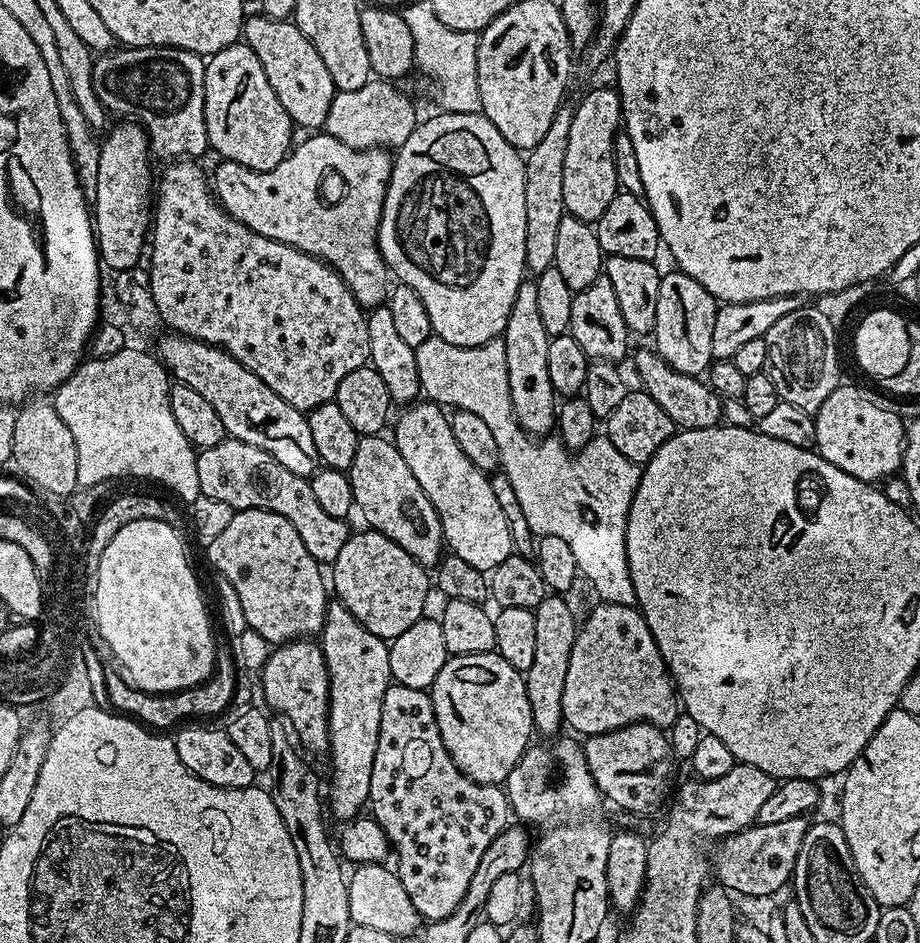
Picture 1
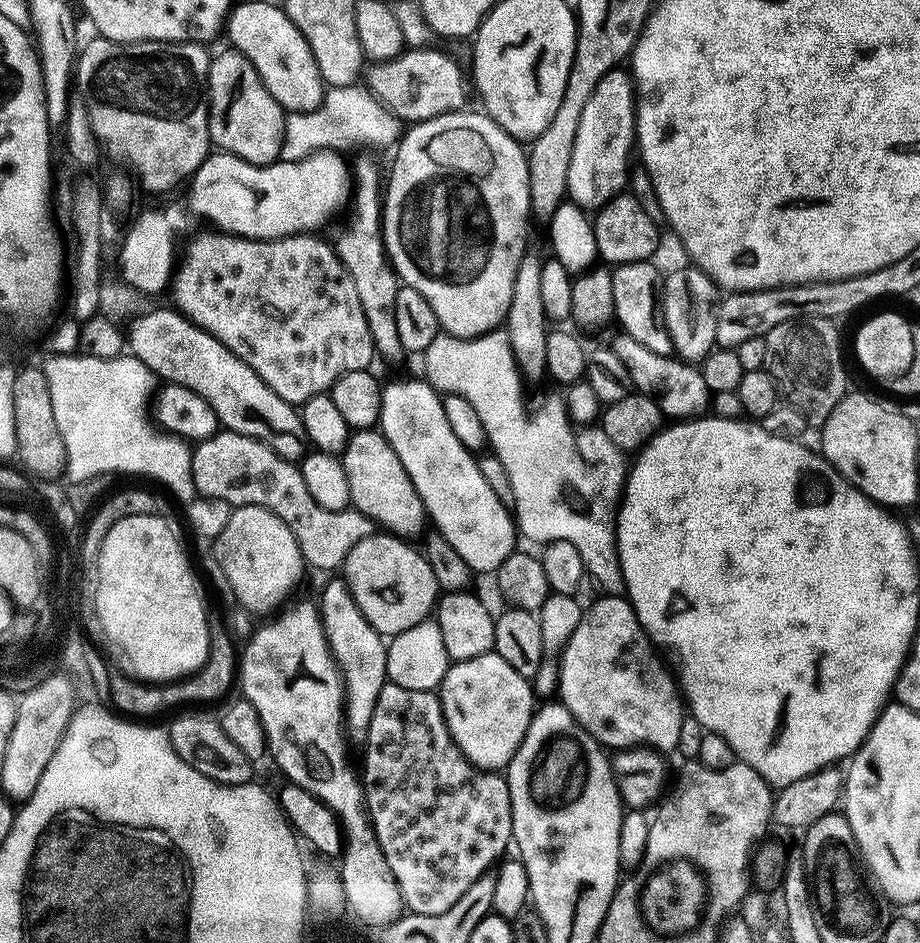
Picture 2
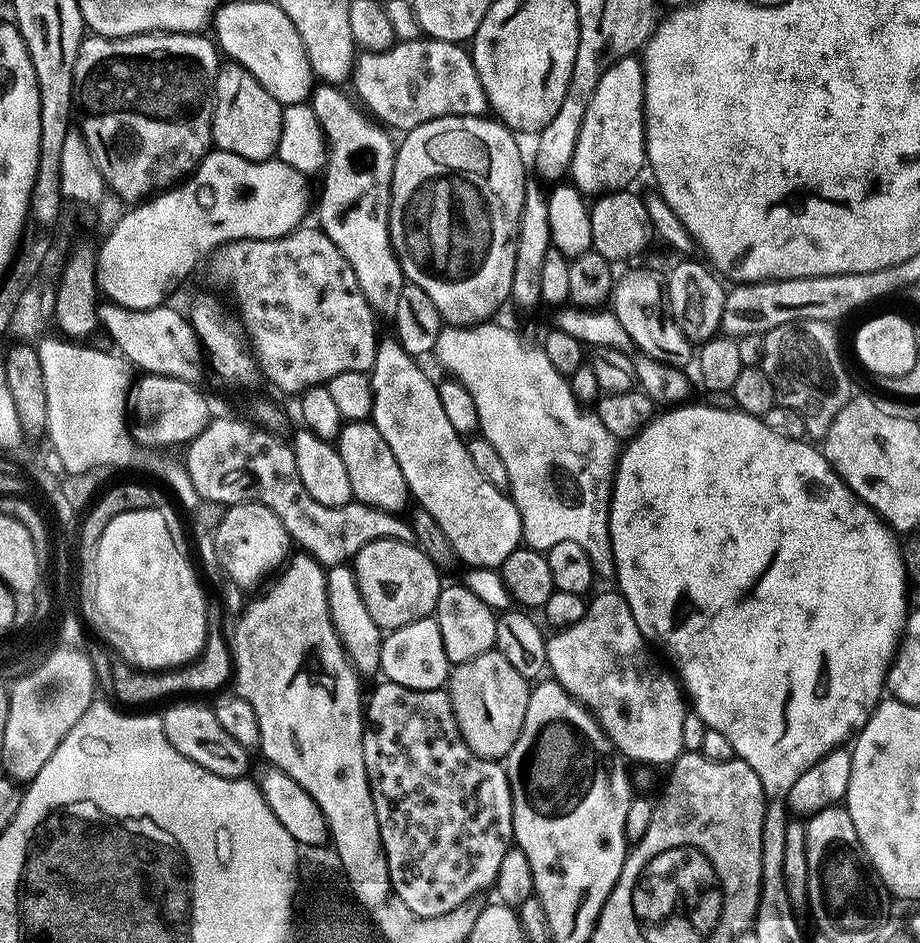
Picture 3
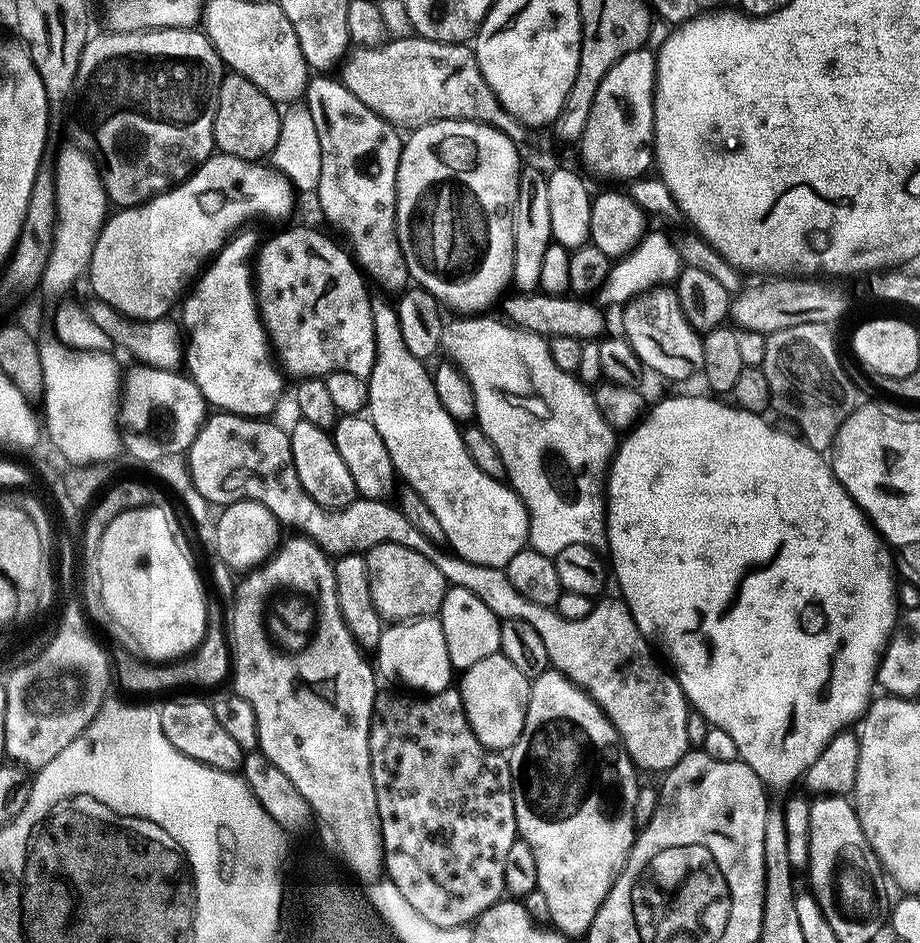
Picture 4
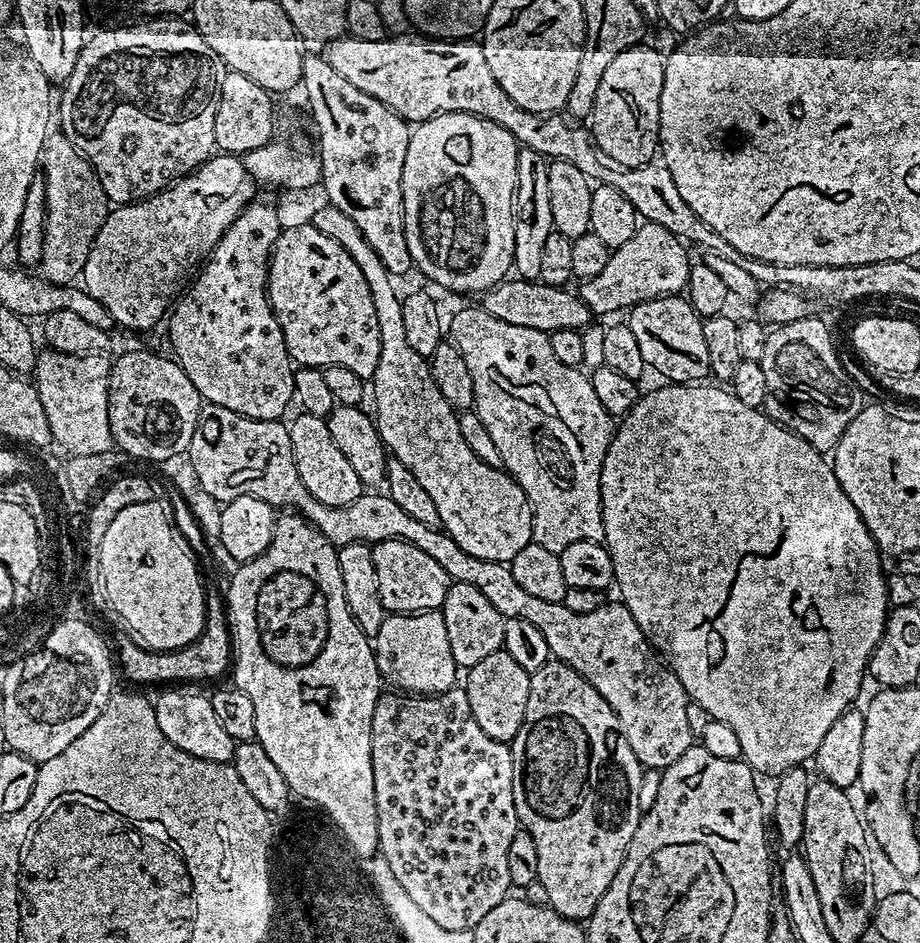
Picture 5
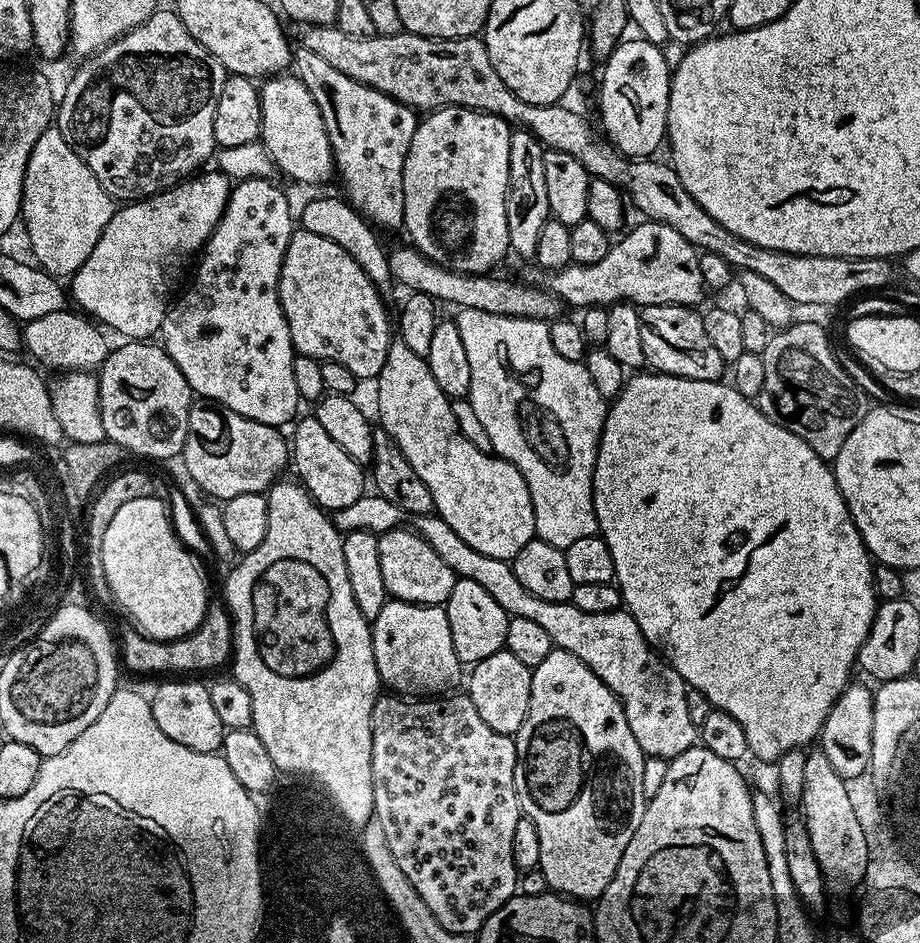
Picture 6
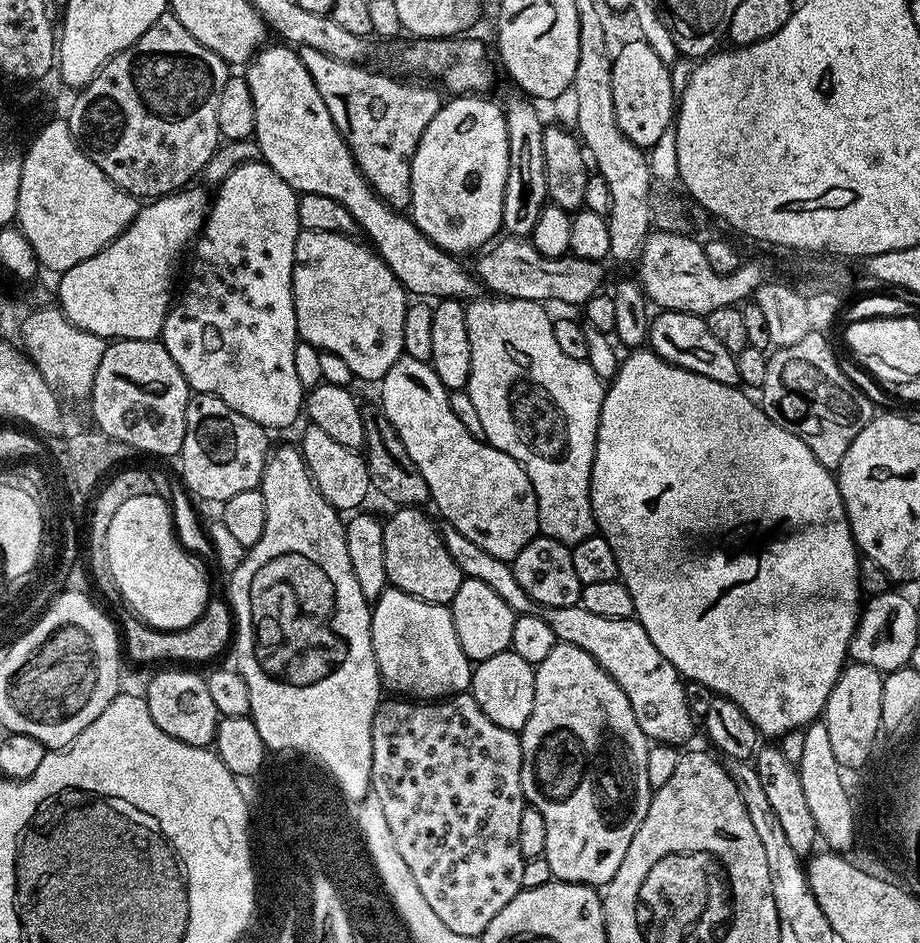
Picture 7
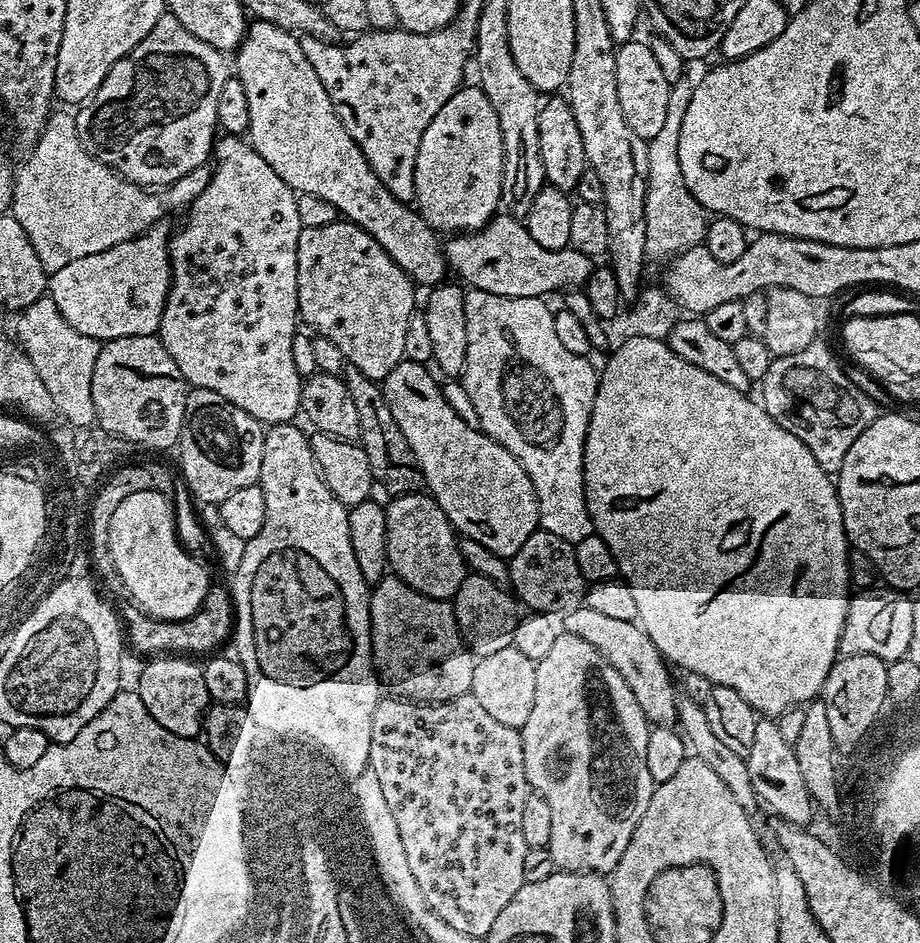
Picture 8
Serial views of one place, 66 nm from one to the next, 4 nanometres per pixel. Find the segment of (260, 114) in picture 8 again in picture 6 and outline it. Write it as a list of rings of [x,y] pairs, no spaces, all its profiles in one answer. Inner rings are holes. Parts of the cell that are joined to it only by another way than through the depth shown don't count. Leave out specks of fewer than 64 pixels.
[[[277,74],[265,79],[263,84],[259,89],[262,106],[260,135],[273,165],[300,184],[324,184],[333,179],[330,138],[326,134],[326,122],[322,122],[322,110],[318,110],[318,102],[314,102],[314,94],[306,90],[295,74]],[[411,246],[391,249],[388,252],[388,265],[392,271],[393,281],[397,285],[405,284],[409,293],[421,292],[431,296],[441,305],[456,304],[457,309],[486,310],[486,314],[502,314],[510,318],[530,318],[545,322],[555,321],[561,315],[562,301],[543,286],[534,288],[530,284],[499,280],[496,274],[469,276],[466,272],[454,272],[428,260],[417,248]]]

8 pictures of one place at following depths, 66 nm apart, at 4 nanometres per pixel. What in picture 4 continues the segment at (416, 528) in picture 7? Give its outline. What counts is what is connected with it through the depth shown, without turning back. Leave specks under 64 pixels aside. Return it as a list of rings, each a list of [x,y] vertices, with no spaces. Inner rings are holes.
[[[379,544],[364,556],[368,571],[370,598],[378,614],[388,622],[416,620],[420,616],[436,616],[442,606],[446,581],[442,570],[418,550],[397,544]]]

